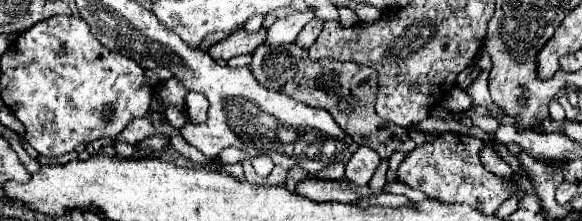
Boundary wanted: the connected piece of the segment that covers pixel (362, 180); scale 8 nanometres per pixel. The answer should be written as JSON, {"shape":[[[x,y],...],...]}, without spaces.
{"shape":[[[361,145],[357,149],[357,153],[351,157],[351,161],[345,165],[347,183],[357,189],[365,187],[369,183],[369,179],[373,177],[379,163],[381,163],[381,157],[373,149]]]}

